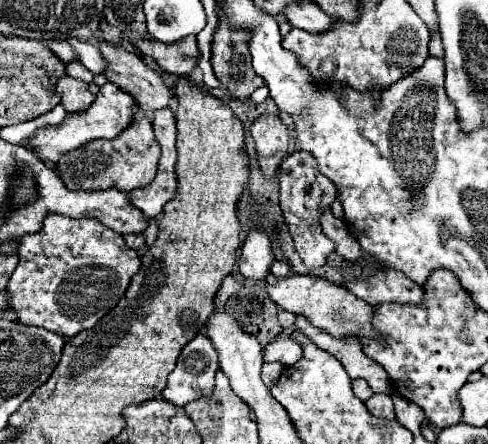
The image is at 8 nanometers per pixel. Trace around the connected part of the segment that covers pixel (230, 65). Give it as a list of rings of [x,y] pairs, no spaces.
[[[219,17],[219,29],[213,35],[211,65],[215,77],[239,101],[249,99],[249,95],[263,85],[263,79],[251,67],[247,39],[245,31],[231,31],[227,19]]]

